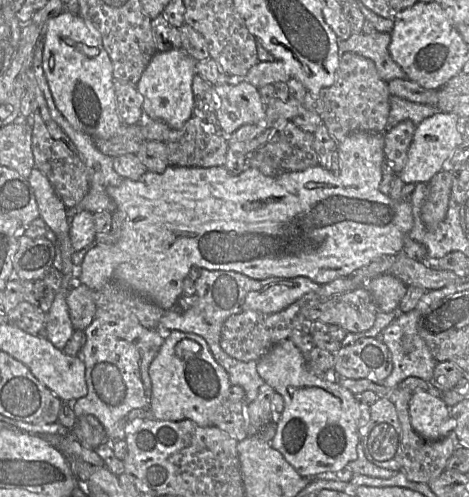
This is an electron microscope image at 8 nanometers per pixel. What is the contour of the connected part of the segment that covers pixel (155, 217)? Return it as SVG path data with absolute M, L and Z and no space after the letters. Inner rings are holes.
M355 132L338 142L340 171L333 173L320 164L300 171L283 171L277 176L266 176L254 167L247 167L242 173L234 175L225 166L182 167L169 165L164 172L146 172L138 180L124 179L117 186L107 187L107 193L116 205L120 216L120 234L113 244L95 244L85 254L77 268L75 284L83 284L92 290L100 290L109 282L116 282L131 291L151 300L165 311L172 310L183 295L182 282L188 277L192 268L207 270L224 270L242 273L250 278L264 280L270 277L293 278L308 277L323 285L335 279L351 276L355 271L377 260L401 253L404 240L413 227L413 214L410 201L397 201L380 190L382 181L382 164L385 161L384 132Z

